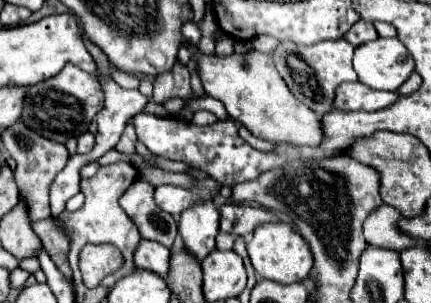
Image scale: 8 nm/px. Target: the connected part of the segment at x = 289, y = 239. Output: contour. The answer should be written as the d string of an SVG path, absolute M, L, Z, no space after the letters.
M288 222L260 224L260 228L256 228L252 232L252 238L248 242L248 256L252 260L254 270L262 278L268 278L268 280L274 280L280 284L304 282L308 278L308 272L312 270L312 252L306 244L306 240Z

